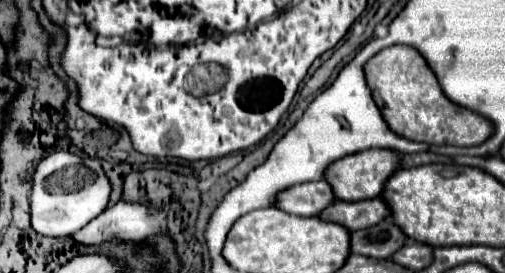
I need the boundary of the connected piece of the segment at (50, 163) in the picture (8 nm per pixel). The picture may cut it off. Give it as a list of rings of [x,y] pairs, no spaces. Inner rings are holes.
[[[57,150],[53,154],[41,160],[33,176],[31,226],[43,236],[73,236],[107,208],[111,182],[99,158],[83,158],[69,150]]]

